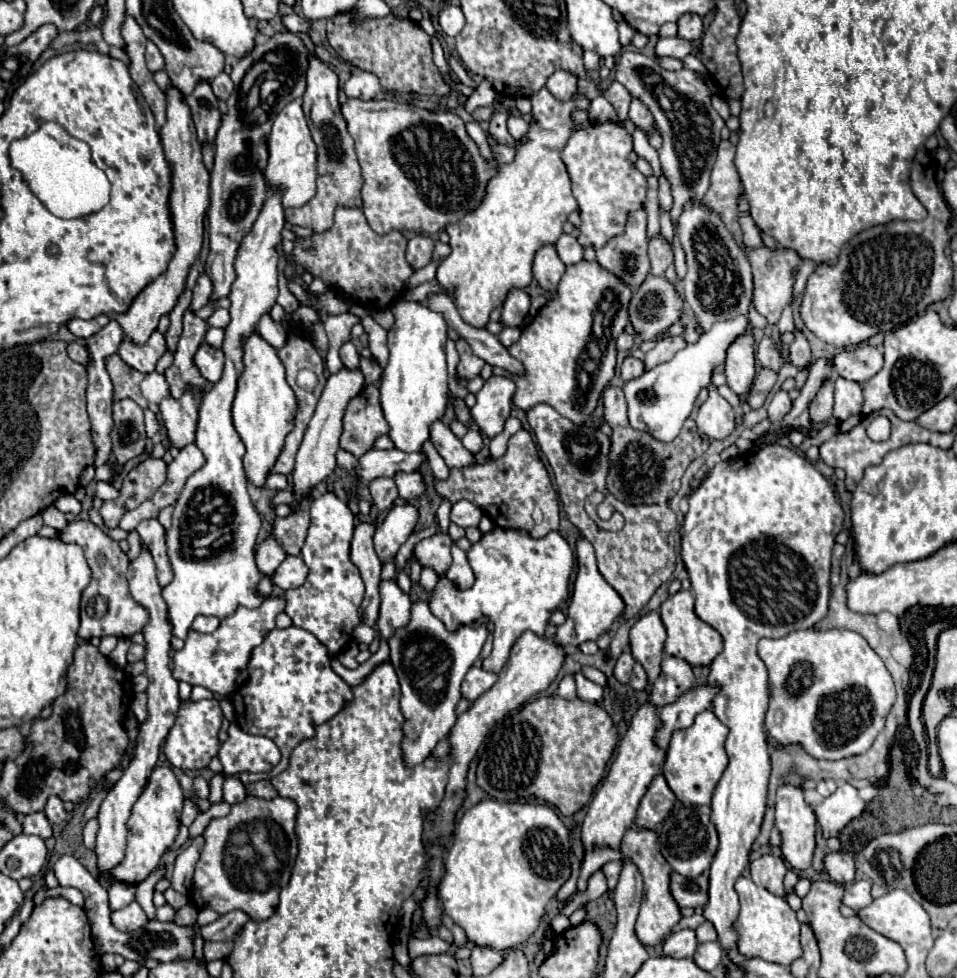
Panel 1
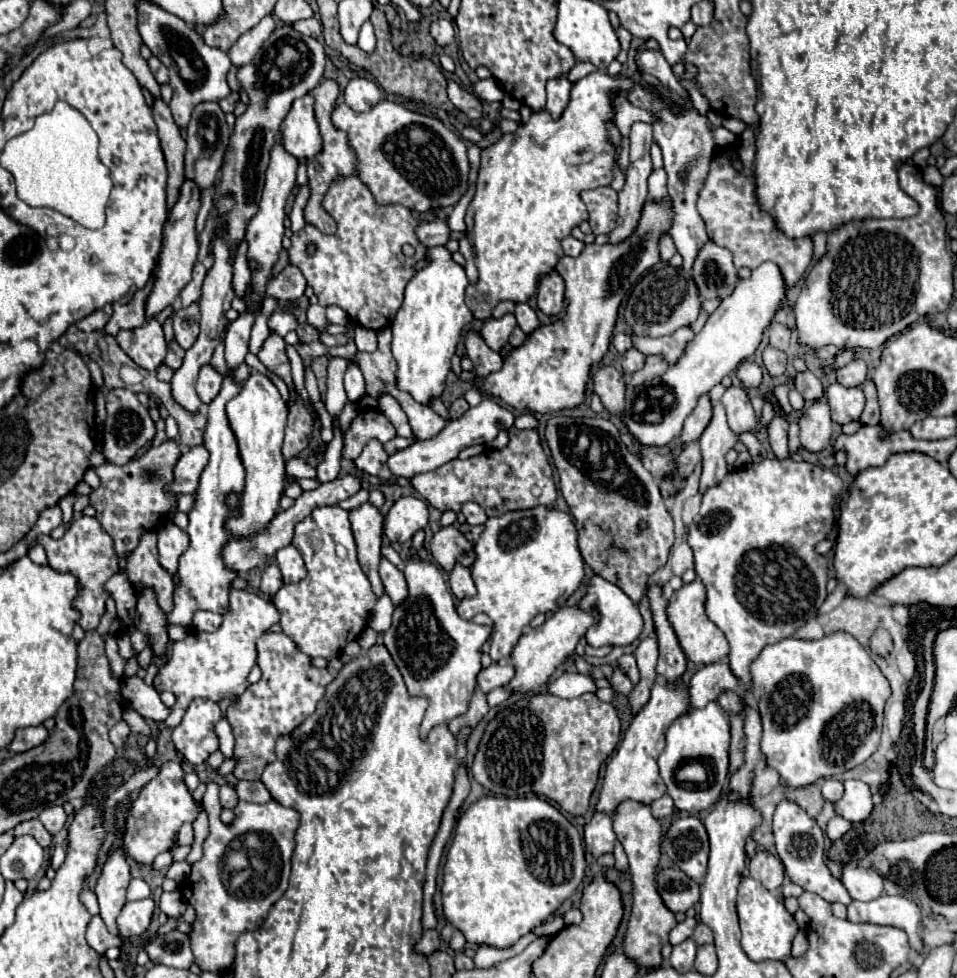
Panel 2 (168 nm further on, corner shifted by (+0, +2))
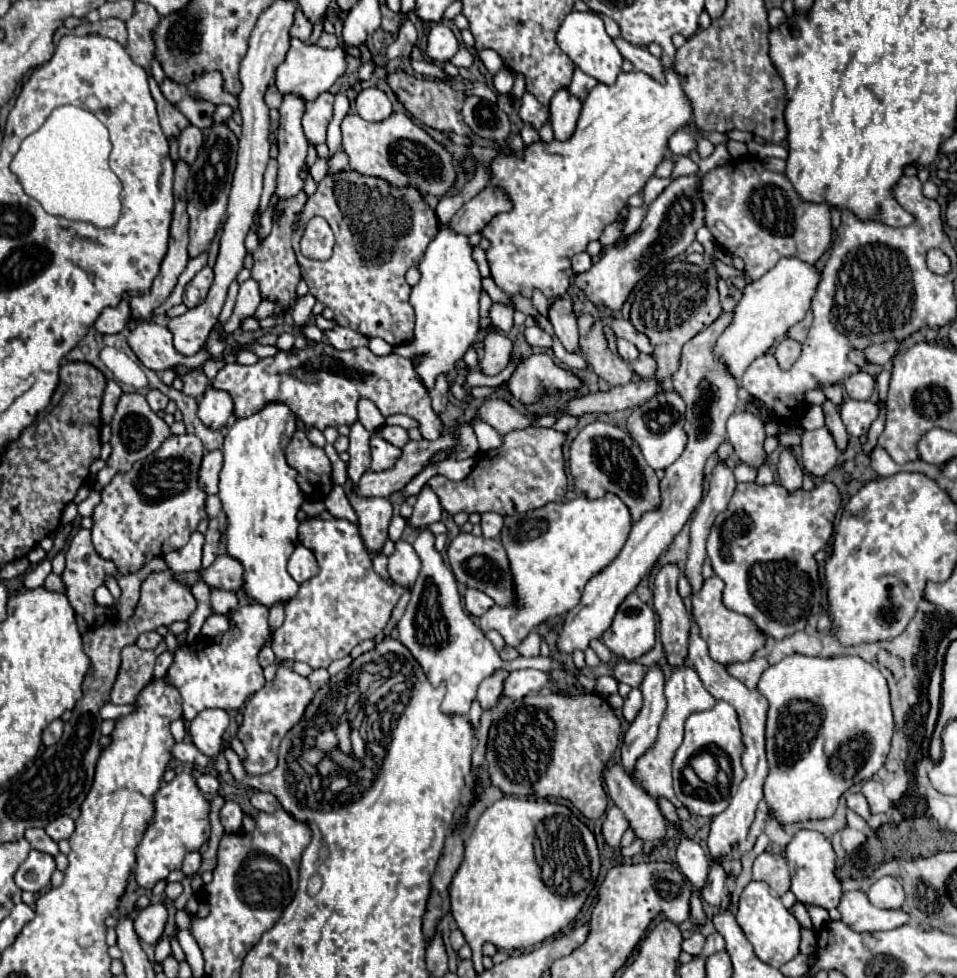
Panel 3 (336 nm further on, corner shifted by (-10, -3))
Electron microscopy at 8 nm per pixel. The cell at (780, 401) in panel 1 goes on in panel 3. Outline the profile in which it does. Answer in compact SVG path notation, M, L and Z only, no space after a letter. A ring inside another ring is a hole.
M784 449L782 455L780 455L778 477L780 477L780 483L788 489L788 493L794 493L796 489L802 487L804 471L802 471L802 467L796 463L796 459L794 459L794 455L792 455L790 449Z

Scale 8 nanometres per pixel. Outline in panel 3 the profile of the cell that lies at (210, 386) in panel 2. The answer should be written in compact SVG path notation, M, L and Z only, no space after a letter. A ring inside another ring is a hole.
M208 387L204 393L200 405L198 405L198 417L200 421L214 431L220 431L228 425L228 419L232 415L232 399L226 395L226 391L218 391L214 387Z

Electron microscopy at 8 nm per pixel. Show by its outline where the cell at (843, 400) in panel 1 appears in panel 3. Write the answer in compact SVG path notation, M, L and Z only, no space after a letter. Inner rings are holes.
M848 399L840 405L840 415L848 433L854 437L860 437L868 433L872 421L878 417L878 405L872 401Z

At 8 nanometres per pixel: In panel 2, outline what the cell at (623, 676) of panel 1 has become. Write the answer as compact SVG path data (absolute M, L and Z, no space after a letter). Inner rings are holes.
M614 666L614 672L612 672L612 678L610 678L610 684L612 684L612 688L614 688L618 694L628 696L628 694L632 692L632 682L630 682L630 678L620 670L620 666Z

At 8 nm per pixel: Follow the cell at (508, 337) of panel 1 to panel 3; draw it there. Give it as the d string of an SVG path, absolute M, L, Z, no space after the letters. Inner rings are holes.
M526 327L526 331L524 331L524 335L526 335L526 341L530 343L530 345L534 345L534 347L546 347L546 349L550 349L552 347L552 335L548 335L546 331L542 331L540 327Z

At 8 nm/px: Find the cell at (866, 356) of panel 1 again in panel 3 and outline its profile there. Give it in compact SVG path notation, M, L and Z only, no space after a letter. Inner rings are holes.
M860 371L860 373L854 373L850 375L846 381L844 381L844 387L848 391L848 395L852 399L862 399L862 401L868 401L874 393L874 379L866 373L866 371Z

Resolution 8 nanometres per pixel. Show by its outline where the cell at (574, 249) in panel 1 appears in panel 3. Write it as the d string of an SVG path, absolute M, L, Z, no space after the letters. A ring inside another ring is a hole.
M578 253L570 259L570 265L572 265L572 271L576 275L580 275L580 273L586 273L592 267L592 259L590 259L588 253Z

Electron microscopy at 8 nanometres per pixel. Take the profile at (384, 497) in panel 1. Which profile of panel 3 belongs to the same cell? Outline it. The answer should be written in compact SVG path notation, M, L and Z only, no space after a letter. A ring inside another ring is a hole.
M372 435L370 439L370 447L372 447L372 471L384 471L390 469L396 463L396 457L402 455L402 451L398 447L394 447L392 443L388 443L386 439L382 439L380 435Z

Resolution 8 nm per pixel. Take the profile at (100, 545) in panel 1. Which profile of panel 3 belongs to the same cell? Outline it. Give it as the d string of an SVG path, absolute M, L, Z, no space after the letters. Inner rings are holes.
M78 529L68 547L66 547L66 569L62 573L62 581L66 583L66 589L68 589L68 601L72 605L72 609L82 615L88 625L92 627L98 627L98 623L106 623L106 619L112 617L112 611L106 609L106 607L100 607L94 603L94 589L100 587L104 583L104 577L106 575L118 575L118 571L114 571L114 563L102 559L96 551L94 551L94 545L90 541L90 531L88 529Z

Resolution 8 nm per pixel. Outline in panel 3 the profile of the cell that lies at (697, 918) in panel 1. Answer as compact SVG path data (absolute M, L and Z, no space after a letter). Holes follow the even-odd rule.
M694 931L684 943L682 943L682 949L690 955L700 955L702 953L702 947L704 947L704 935L700 931Z

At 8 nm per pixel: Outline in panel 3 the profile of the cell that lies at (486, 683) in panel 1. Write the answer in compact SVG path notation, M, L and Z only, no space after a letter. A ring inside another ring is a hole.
M522 669L510 673L504 683L504 695L512 699L522 699L532 691L542 691L544 687L552 687L552 679L548 673L536 669Z

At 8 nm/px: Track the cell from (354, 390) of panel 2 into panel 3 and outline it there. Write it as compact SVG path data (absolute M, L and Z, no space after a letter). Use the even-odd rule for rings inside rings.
M362 399L358 403L358 415L360 415L360 423L366 427L368 433L376 433L378 429L384 427L384 417L378 411L378 407L374 407L374 403L370 403L368 399Z

